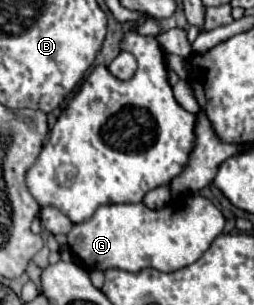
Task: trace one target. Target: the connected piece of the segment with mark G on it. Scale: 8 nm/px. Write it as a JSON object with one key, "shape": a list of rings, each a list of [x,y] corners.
{"shape":[[[203,195],[165,205],[163,209],[149,209],[145,203],[111,203],[101,205],[85,223],[73,225],[69,231],[69,247],[89,269],[123,269],[141,271],[155,267],[159,271],[177,271],[195,263],[223,231],[223,213]]]}

